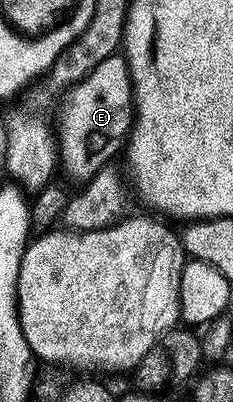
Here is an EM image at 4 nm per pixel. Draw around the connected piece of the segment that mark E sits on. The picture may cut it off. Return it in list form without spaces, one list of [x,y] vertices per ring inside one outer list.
[[[119,53],[111,54],[80,82],[75,82],[59,99],[60,111],[54,122],[54,141],[58,147],[58,166],[76,184],[83,184],[101,167],[121,153],[132,126],[132,82],[128,66]]]

